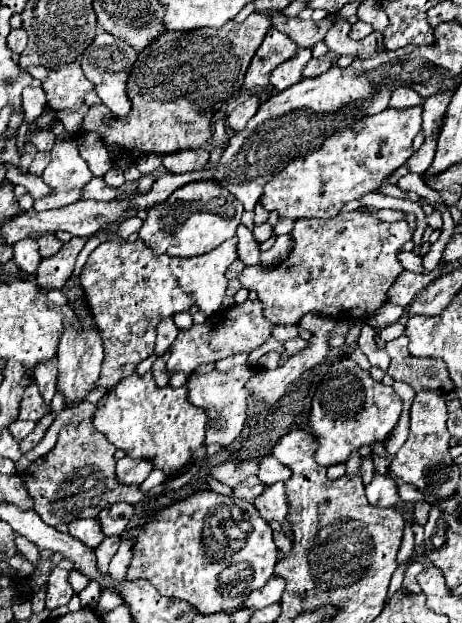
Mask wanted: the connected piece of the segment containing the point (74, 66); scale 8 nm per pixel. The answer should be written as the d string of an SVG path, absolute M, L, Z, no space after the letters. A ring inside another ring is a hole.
M75 61L49 71L43 89L47 93L47 105L51 105L55 111L79 109L83 105L83 95L93 89L93 83L85 77L81 65Z

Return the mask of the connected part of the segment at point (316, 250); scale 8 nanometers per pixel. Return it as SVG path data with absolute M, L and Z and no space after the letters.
M367 211L339 213L333 219L299 219L293 227L295 247L291 255L273 269L265 269L261 265L245 267L239 281L245 289L257 291L259 301L265 307L265 317L273 325L295 325L307 313L323 313L335 319L365 319L387 301L389 287L403 271L397 255L401 253L401 245L409 241L411 235L413 233L409 231L407 221L385 223L371 217Z

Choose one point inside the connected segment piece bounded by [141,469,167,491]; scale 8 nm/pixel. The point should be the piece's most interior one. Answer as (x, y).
(157, 477)

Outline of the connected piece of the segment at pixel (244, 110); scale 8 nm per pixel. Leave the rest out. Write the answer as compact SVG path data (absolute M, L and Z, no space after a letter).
M251 95L247 101L243 101L241 105L237 105L233 109L233 113L227 117L227 123L229 123L231 131L241 131L241 127L245 127L247 121L255 115L259 103L261 103L261 99L257 95Z

